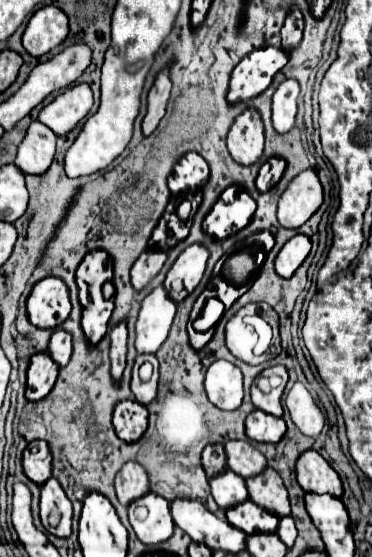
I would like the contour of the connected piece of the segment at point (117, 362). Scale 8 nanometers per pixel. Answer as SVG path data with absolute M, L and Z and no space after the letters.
M119 323L111 329L111 377L115 383L121 381L125 369L125 355L127 355L127 327Z

